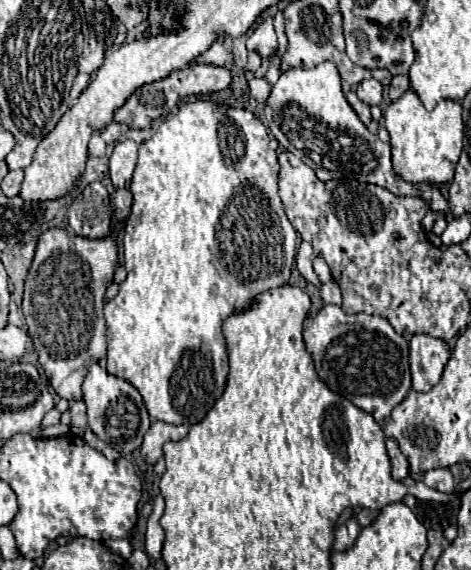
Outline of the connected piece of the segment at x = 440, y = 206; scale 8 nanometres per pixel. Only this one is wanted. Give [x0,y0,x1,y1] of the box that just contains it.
[264,61,453,223]

